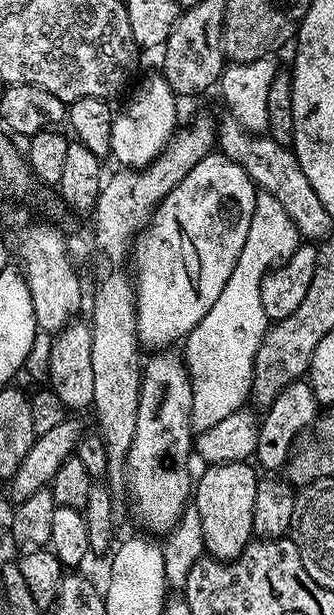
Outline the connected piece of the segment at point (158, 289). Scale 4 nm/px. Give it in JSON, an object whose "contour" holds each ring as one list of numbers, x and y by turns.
{"contour":[[209,154,170,190,151,211,147,223,135,237,130,260,136,263,134,289,136,295,136,335,141,345,160,350,163,344,183,341,189,332,206,318,206,310,218,302,219,288,226,286,242,246,246,246,246,234,250,234,250,218,254,214,254,202,258,189,246,170,228,160,223,154]]}

